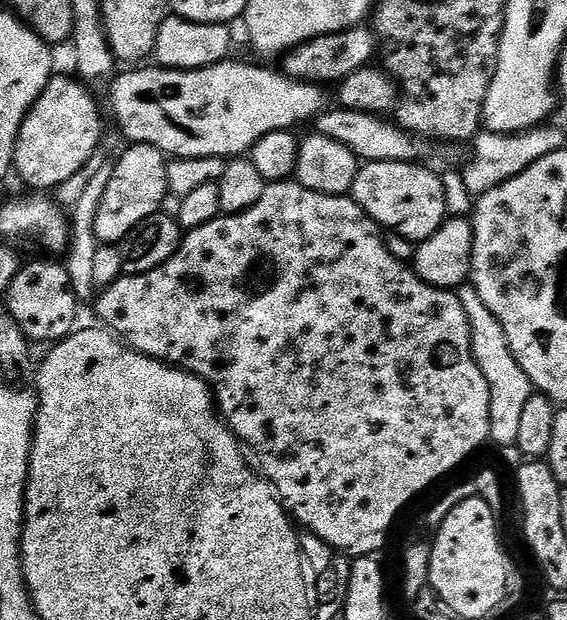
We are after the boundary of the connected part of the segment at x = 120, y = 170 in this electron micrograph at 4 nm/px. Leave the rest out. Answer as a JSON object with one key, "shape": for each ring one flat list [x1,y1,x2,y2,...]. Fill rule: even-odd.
{"shape":[[131,144,128,152,120,160,114,161,115,169,109,178,109,190,105,190,105,198,101,198,101,206,97,210,95,219,95,236,100,245,115,244,126,241,127,237,146,222,150,216,156,215,164,207,167,199,167,161,159,148,151,144]]}

